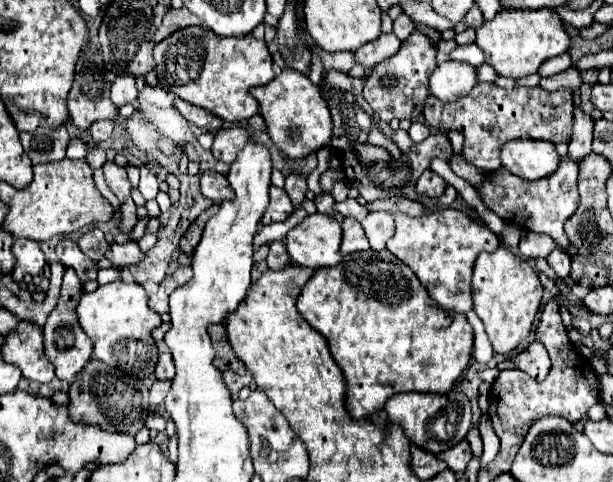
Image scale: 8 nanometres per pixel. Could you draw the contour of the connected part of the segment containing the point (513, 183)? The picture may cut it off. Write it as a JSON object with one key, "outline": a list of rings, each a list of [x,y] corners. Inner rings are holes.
{"outline":[[[569,158],[561,160],[561,168],[555,172],[555,176],[541,178],[541,180],[521,180],[519,176],[513,176],[507,168],[499,168],[495,172],[485,174],[483,182],[475,186],[479,198],[485,202],[485,206],[495,212],[505,222],[515,222],[519,228],[547,234],[551,236],[561,250],[569,246],[569,240],[563,232],[563,224],[573,212],[577,210],[579,196],[577,196],[577,164],[569,162]]]}

